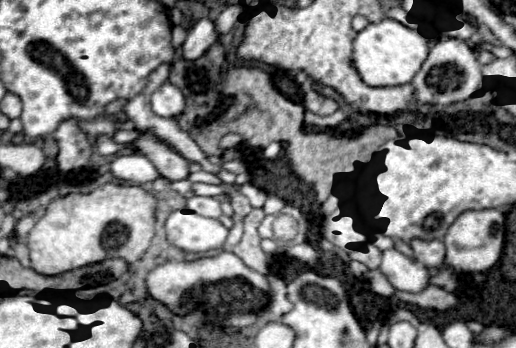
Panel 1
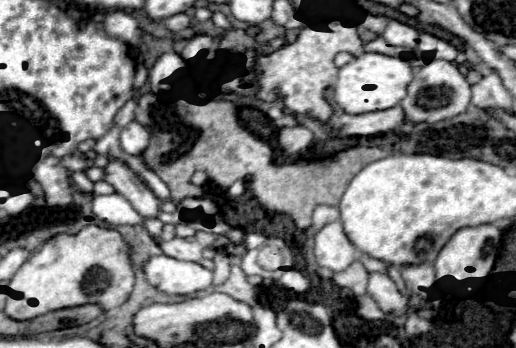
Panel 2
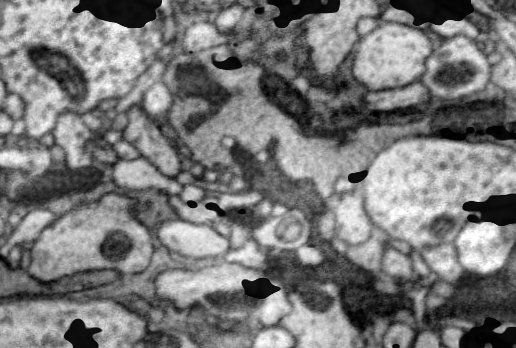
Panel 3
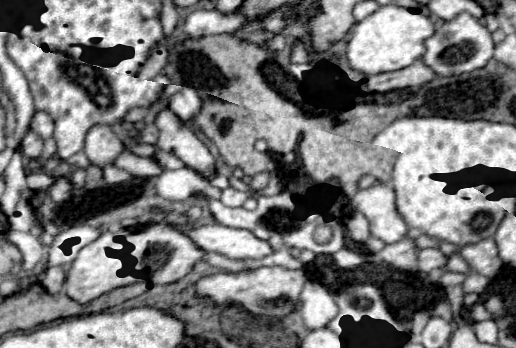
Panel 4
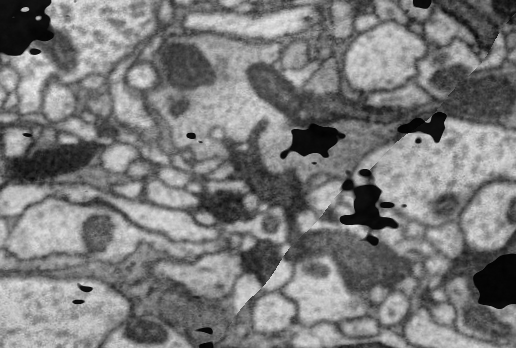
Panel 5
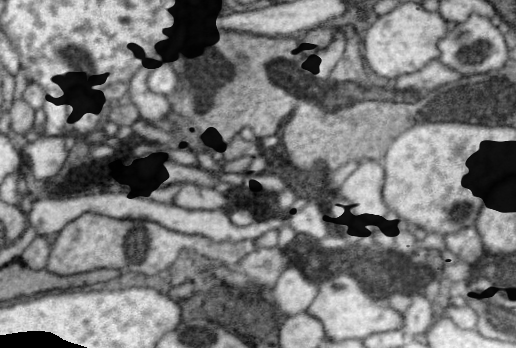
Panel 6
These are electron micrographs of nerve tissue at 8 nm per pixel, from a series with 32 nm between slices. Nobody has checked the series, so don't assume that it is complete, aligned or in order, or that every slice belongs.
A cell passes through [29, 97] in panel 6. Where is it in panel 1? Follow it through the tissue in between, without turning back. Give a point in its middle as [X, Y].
[11, 105]

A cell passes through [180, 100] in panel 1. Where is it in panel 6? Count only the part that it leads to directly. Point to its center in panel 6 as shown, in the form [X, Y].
[163, 80]

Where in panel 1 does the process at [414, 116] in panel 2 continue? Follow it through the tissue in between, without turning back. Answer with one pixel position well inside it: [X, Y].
[451, 74]

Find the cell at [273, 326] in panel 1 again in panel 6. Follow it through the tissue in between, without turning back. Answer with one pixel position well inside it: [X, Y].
[302, 336]

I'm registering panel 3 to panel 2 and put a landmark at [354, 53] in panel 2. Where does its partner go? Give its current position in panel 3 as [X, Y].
[375, 21]

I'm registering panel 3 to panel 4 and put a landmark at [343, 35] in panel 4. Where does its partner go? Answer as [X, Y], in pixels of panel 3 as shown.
[347, 49]

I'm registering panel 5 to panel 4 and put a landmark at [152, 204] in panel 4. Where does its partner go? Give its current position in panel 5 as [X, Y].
[93, 173]

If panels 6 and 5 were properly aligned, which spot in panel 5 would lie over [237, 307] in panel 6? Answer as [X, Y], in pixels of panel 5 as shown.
[192, 308]

